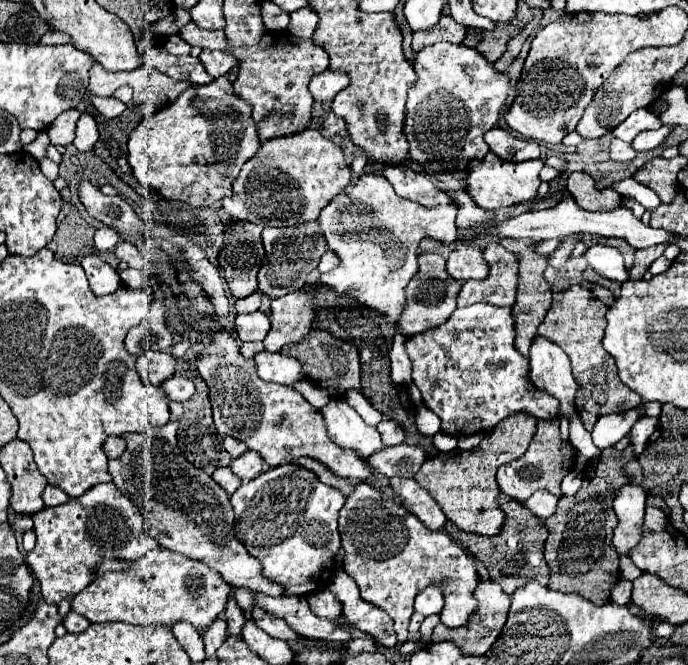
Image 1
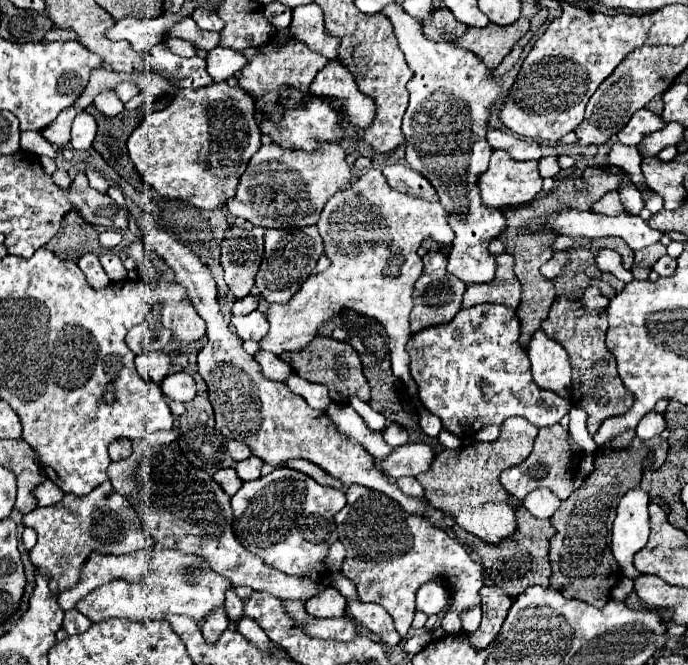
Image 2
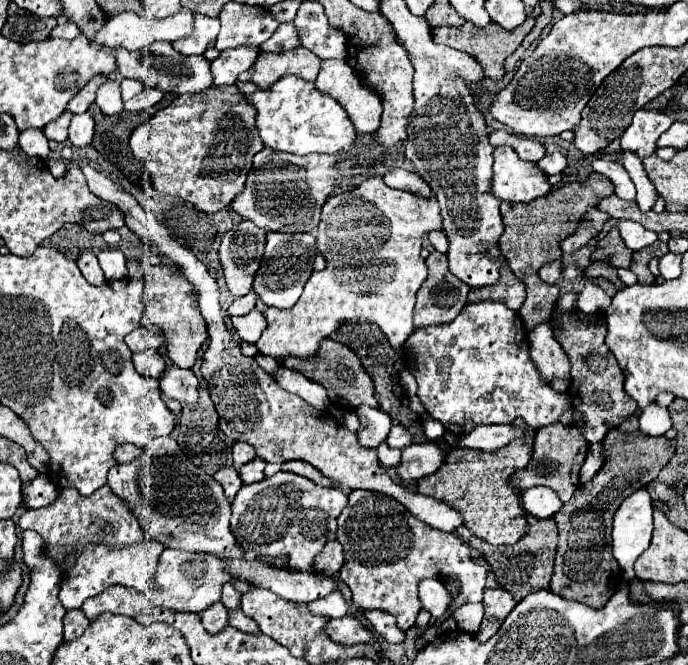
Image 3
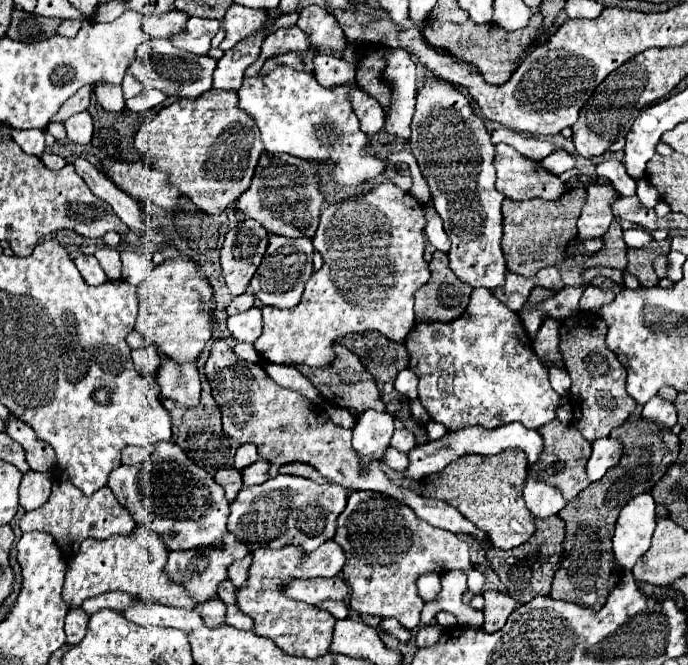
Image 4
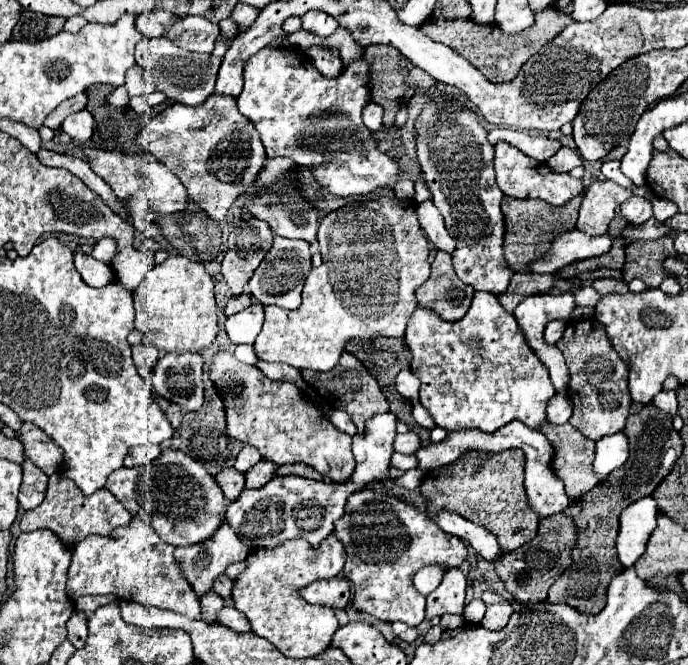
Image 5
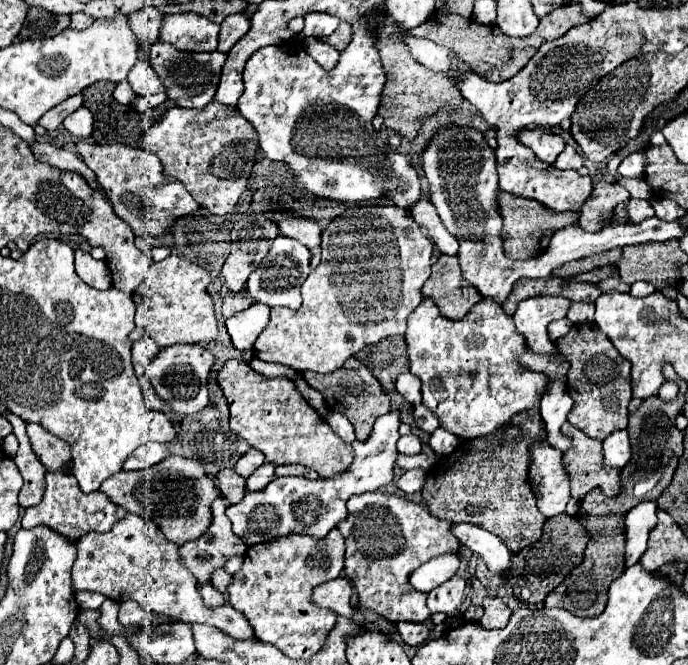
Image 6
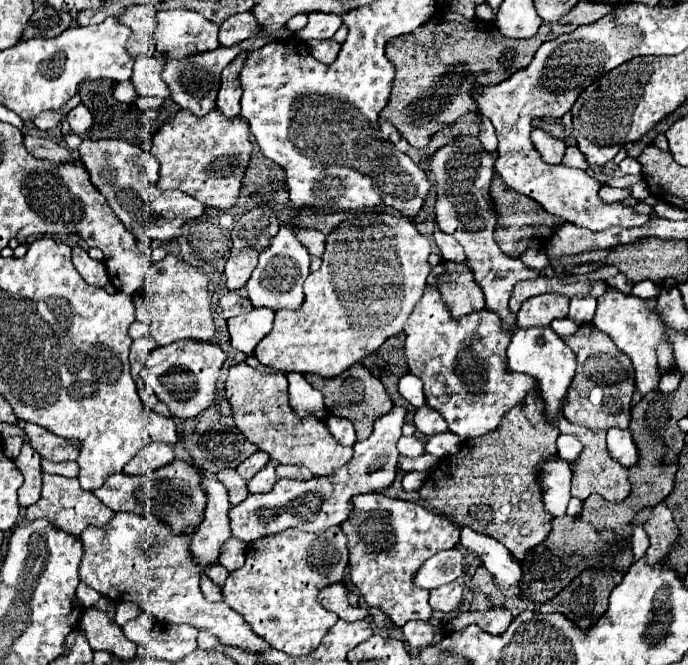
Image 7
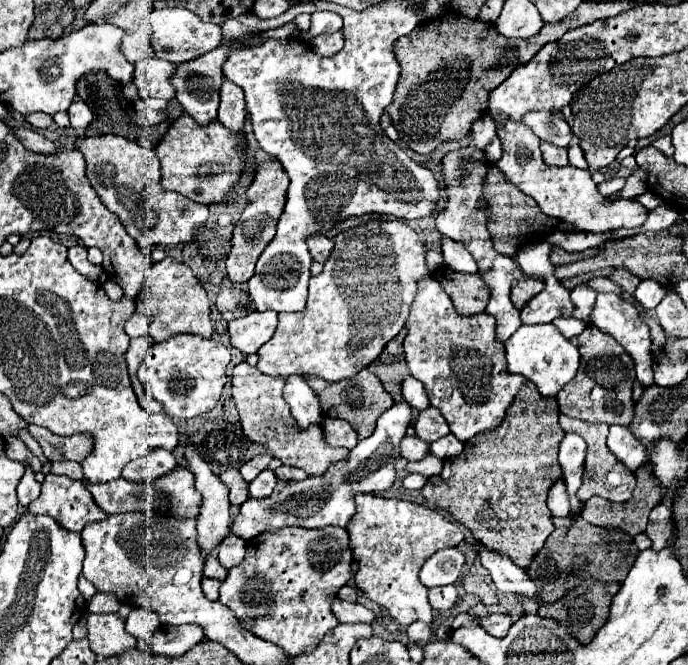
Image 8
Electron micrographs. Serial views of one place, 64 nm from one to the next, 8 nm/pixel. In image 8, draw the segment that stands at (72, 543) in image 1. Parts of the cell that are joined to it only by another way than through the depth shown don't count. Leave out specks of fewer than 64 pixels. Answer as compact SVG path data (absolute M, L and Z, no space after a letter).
M46 474L44 476L44 482L42 482L42 492L40 496L28 506L28 510L32 514L46 514L50 518L54 518L62 528L66 530L72 530L72 532L82 532L82 528L86 524L92 524L92 522L102 522L106 520L108 516L100 510L100 506L96 506L92 494L84 488L82 482L78 480L72 480L68 476L56 476L56 474Z

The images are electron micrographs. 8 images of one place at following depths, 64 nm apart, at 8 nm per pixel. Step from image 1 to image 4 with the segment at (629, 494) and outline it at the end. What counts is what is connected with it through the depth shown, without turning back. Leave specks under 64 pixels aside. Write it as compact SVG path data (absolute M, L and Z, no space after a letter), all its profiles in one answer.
M644 492L644 494L638 494L636 498L632 498L618 514L618 520L616 520L616 530L612 538L612 550L618 564L624 568L624 570L632 570L636 560L650 548L650 538L652 538L652 532L656 528L656 504L650 496L650 492Z

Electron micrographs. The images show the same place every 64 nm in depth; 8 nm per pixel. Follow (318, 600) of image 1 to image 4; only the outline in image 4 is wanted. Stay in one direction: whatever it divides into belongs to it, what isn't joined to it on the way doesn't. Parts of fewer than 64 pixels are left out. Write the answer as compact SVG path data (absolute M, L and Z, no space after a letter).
M326 600L316 604L316 608L330 612L334 618L346 618L348 616L348 606L344 602L334 602L334 600Z

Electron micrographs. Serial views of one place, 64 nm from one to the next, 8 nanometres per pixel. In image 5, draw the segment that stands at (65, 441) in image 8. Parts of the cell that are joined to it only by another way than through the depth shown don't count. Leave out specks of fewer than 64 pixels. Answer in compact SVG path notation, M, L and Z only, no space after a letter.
M24 422L18 430L18 438L24 444L26 456L38 466L44 474L54 474L62 464L62 450L36 426Z

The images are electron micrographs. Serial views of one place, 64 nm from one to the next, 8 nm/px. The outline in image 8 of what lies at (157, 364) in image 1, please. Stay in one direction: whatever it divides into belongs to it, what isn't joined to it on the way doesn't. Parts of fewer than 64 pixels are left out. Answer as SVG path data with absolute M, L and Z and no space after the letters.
M140 336L130 342L130 348L126 352L126 362L128 362L128 372L130 372L132 382L136 382L136 376L138 376L136 370L140 366L140 362L144 362L144 358L152 346L154 346L152 336Z

